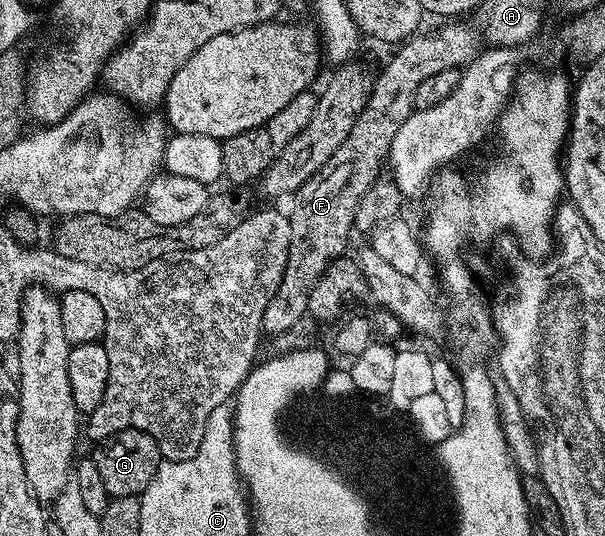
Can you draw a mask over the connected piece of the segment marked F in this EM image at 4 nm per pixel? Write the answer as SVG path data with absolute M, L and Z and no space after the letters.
M444 22L437 32L425 31L423 34L417 34L411 40L404 41L395 49L396 52L389 60L388 65L375 75L372 84L372 93L368 95L366 106L361 110L358 122L354 122L354 130L346 134L346 142L334 150L334 158L322 166L320 172L315 172L305 184L298 189L291 197L292 212L287 213L290 222L290 254L286 258L286 270L282 274L282 282L270 298L266 306L264 315L263 331L268 334L277 334L291 332L297 327L300 319L305 319L308 303L310 302L310 290L324 276L324 271L335 264L337 260L345 255L344 247L348 244L348 235L354 232L356 222L356 211L358 202L381 179L380 171L385 171L388 151L394 142L394 134L402 127L402 122L410 118L416 102L416 91L426 78L431 78L433 74L439 74L441 70L450 70L451 68L463 69L472 60L475 60L482 51L482 32L475 23L464 24L468 22Z

